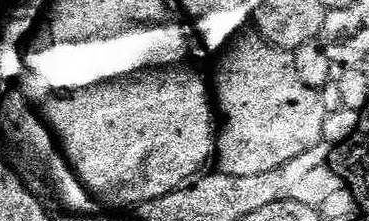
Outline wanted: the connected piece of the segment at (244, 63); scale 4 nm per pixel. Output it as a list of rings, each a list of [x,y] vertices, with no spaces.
[[[256,34],[243,37],[242,40],[222,58],[221,65],[217,68],[215,104],[219,109],[219,131],[215,136],[215,164],[220,171],[226,172],[227,174],[259,174],[263,170],[275,170],[275,166],[287,162],[287,158],[295,158],[295,154],[303,154],[303,150],[322,143],[321,135],[323,134],[323,122],[326,110],[320,91],[311,86],[307,86],[303,82],[303,78],[299,78],[299,73],[295,70],[292,51],[276,48],[274,44],[267,43],[266,40],[262,40],[261,37]]]

